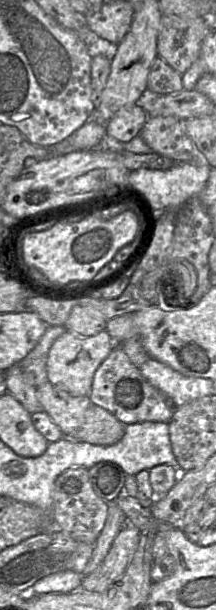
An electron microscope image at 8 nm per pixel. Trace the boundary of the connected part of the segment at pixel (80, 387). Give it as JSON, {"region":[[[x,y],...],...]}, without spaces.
{"region":[[[66,330],[55,340],[47,354],[48,381],[74,396],[89,396],[94,374],[113,347],[114,342],[106,330],[89,337],[81,337]]]}

